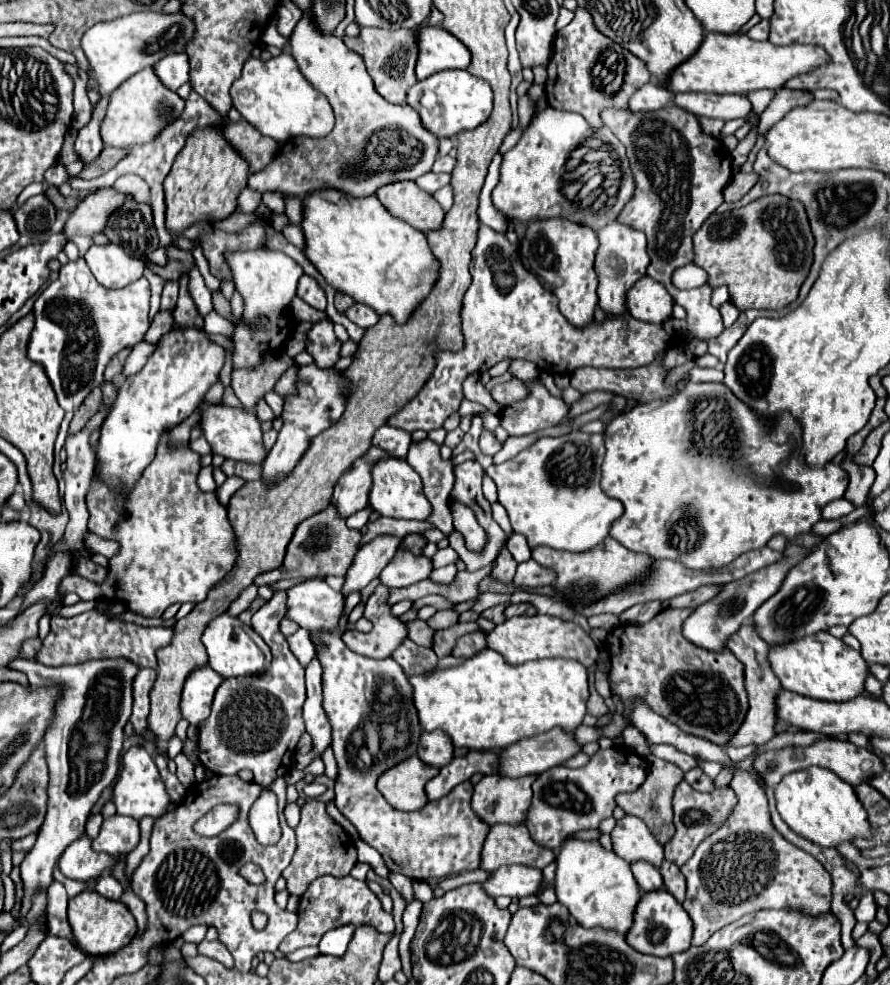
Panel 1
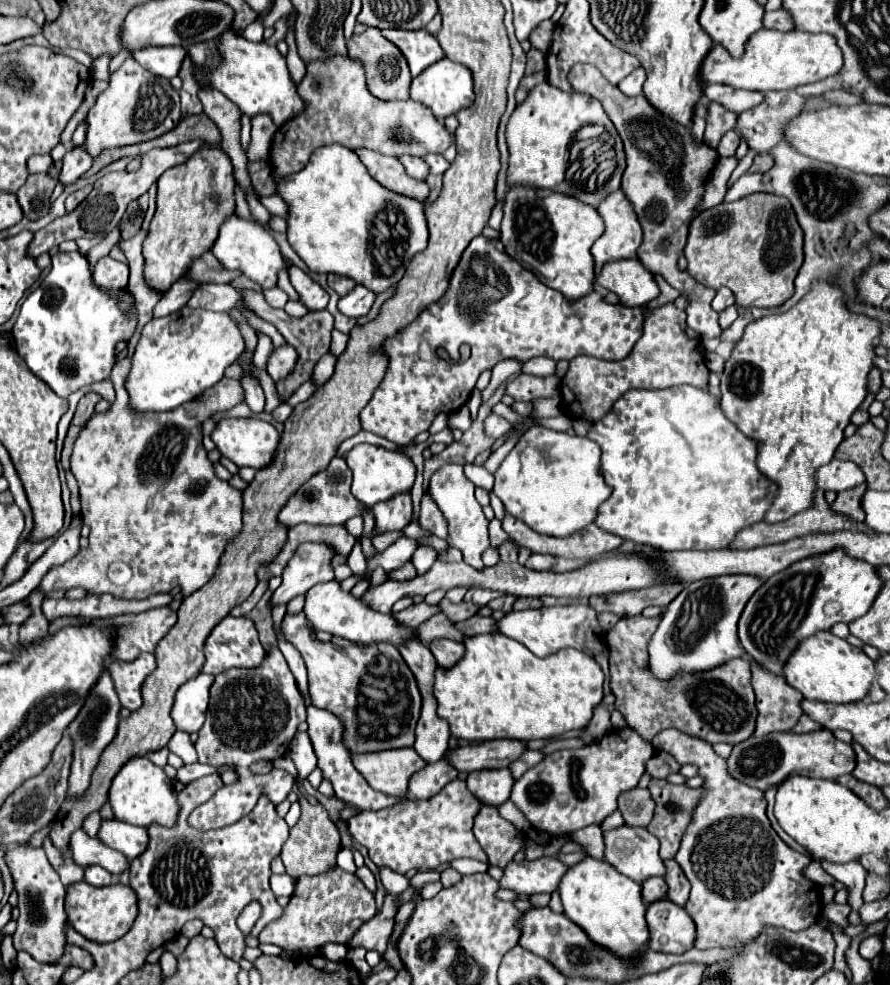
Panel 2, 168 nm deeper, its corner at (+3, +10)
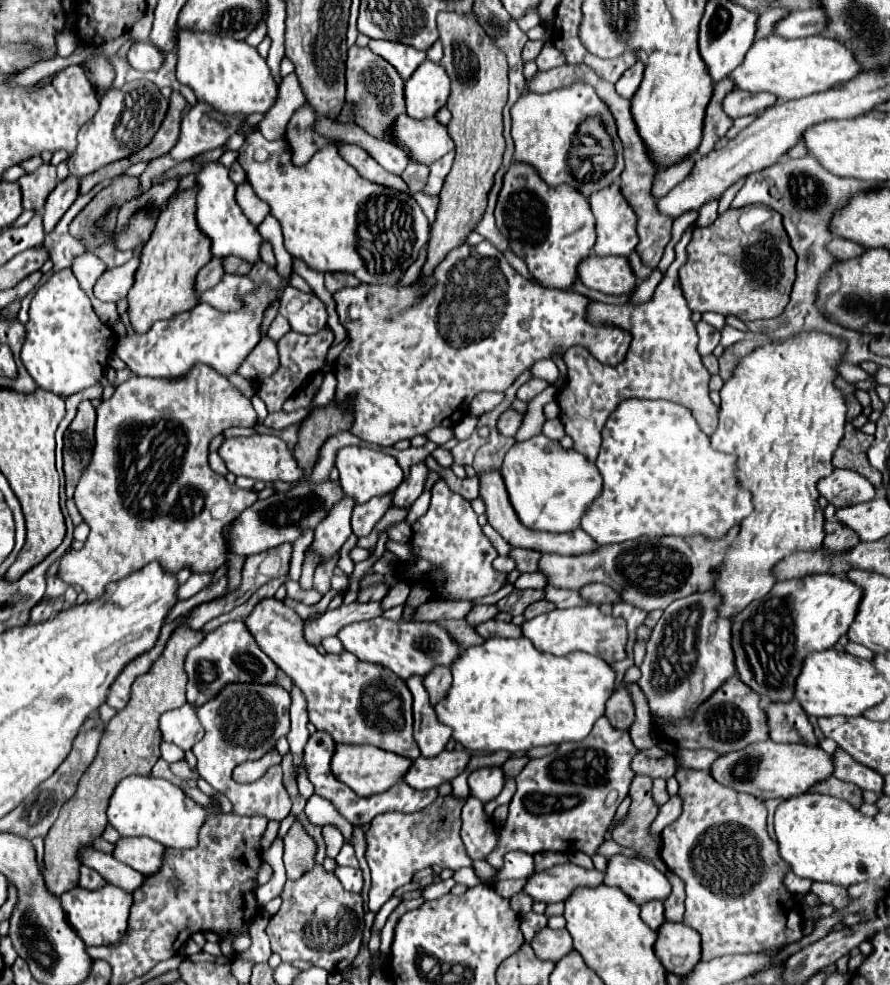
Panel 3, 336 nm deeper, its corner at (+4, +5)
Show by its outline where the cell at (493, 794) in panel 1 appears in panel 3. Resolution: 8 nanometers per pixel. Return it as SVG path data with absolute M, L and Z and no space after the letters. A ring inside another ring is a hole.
M480 767L468 777L470 795L478 797L482 803L492 801L504 787L504 775L500 767Z

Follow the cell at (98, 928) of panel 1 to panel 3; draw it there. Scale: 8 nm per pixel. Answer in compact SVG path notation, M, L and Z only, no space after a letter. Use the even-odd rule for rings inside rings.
M104 885L102 889L96 889L96 891L74 887L60 897L60 903L68 917L68 923L78 933L78 937L86 943L86 947L112 945L122 937L122 933L126 933L128 913L132 907L132 895L120 887Z

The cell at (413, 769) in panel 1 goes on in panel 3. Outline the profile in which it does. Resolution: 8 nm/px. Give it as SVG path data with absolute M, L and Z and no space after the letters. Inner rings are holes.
M338 743L334 757L330 761L330 769L338 777L338 781L346 783L360 797L384 793L386 789L390 789L392 785L396 785L402 779L402 775L406 773L408 767L410 767L410 759L376 749L372 745L342 745L342 743Z

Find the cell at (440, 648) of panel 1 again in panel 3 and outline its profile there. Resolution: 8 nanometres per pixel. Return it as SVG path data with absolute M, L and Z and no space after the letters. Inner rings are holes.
M496 619L486 621L486 623L478 625L476 629L484 639L490 639L490 637L522 637L522 629L518 625L496 621Z

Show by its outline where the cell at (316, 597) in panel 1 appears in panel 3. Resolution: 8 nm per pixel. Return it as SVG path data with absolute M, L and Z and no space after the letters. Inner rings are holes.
M376 617L344 627L338 633L338 639L342 641L344 649L354 653L358 659L384 665L386 669L402 677L402 681L408 681L414 675L426 677L426 673L430 673L436 665L450 667L452 661L456 661L460 655L456 641L450 639L446 629L430 621L390 621L384 617Z

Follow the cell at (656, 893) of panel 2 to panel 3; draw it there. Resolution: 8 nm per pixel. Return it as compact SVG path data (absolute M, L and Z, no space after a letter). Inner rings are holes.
M652 901L652 903L642 905L640 917L642 917L642 921L644 921L650 929L658 931L658 927L664 923L664 907L662 907L662 903L660 903L660 901Z

